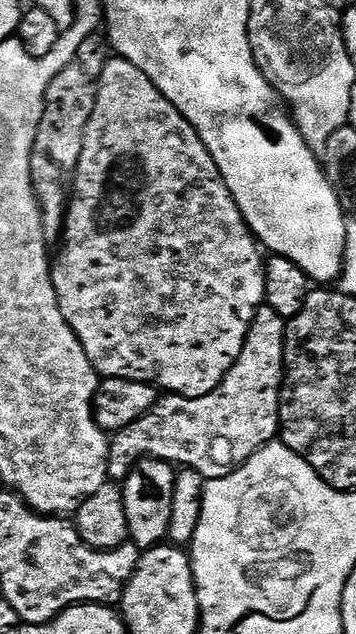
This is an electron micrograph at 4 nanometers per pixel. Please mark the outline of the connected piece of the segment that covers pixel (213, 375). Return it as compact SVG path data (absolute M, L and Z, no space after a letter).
M122 58L108 59L105 70L101 70L97 106L93 106L93 114L85 130L85 146L81 150L81 162L77 166L71 203L67 206L67 222L63 226L61 243L63 249L59 252L59 260L57 256L51 270L57 302L61 306L61 314L65 314L65 322L69 322L73 334L77 334L89 362L103 378L112 376L145 382L167 394L188 396L190 400L201 398L213 391L237 362L245 346L249 326L257 310L265 304L267 269L264 253L259 241L255 239L255 233L247 227L229 186L225 186L225 178L217 162L213 162L213 154L209 154L195 127L166 100L157 86L153 86L150 78L141 74L133 62Z

